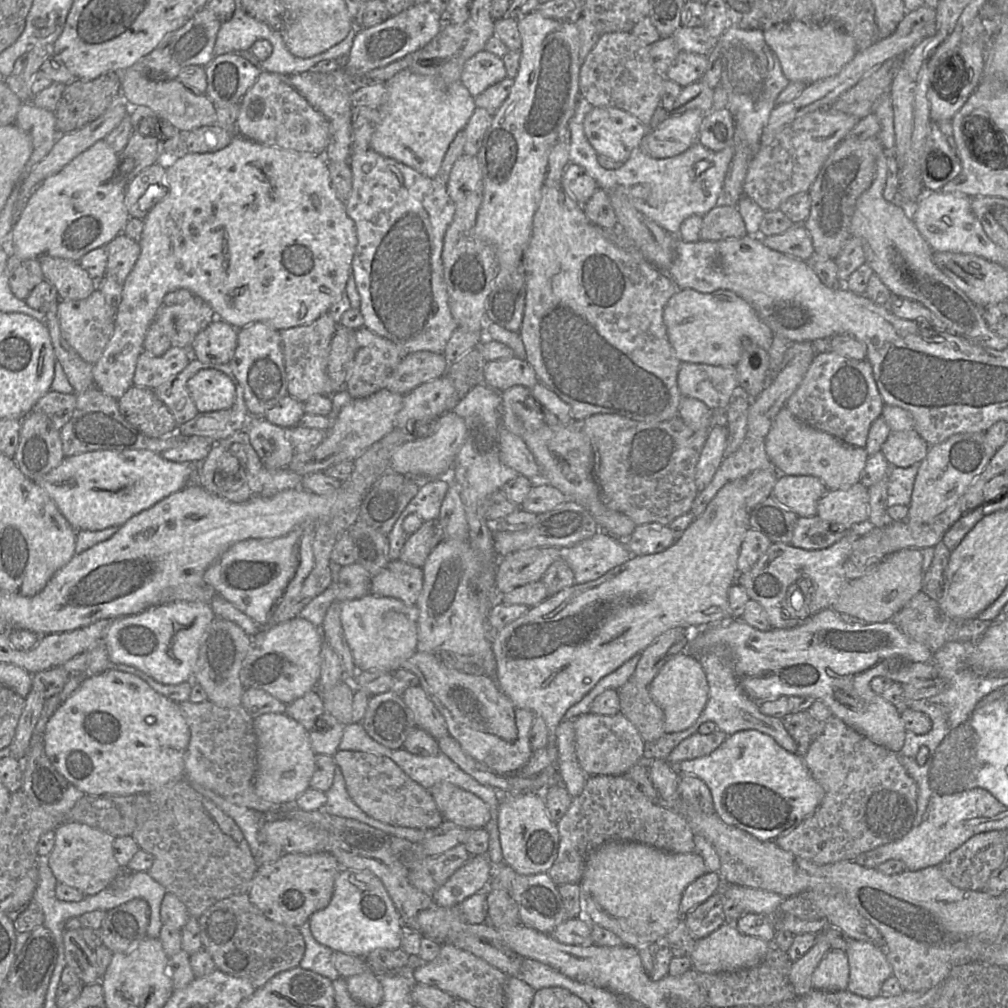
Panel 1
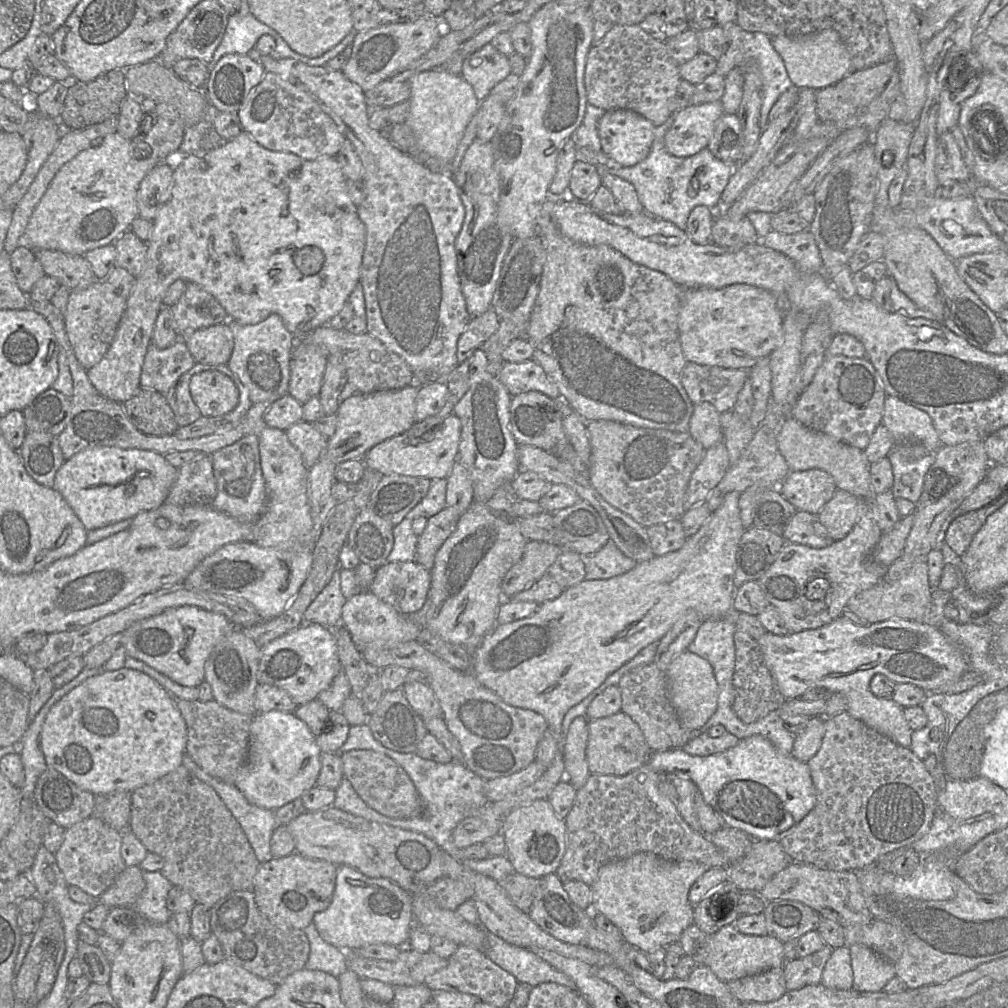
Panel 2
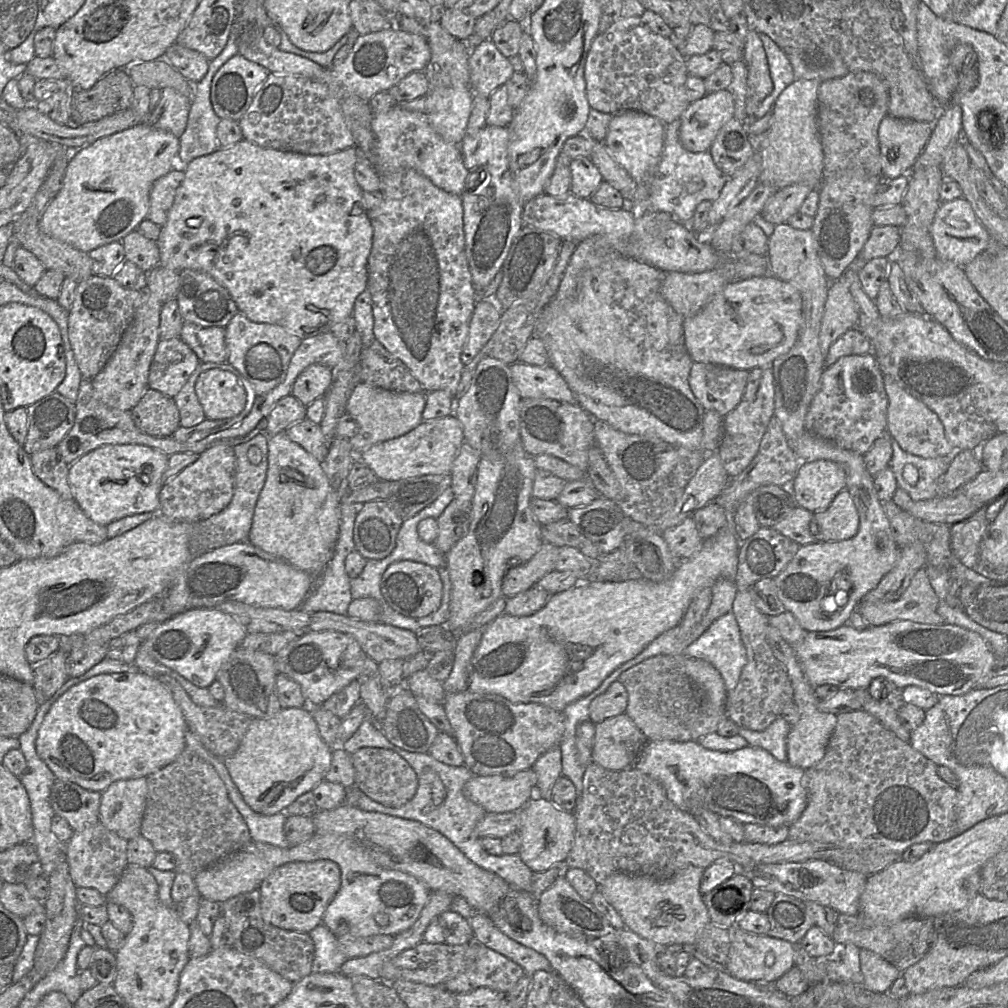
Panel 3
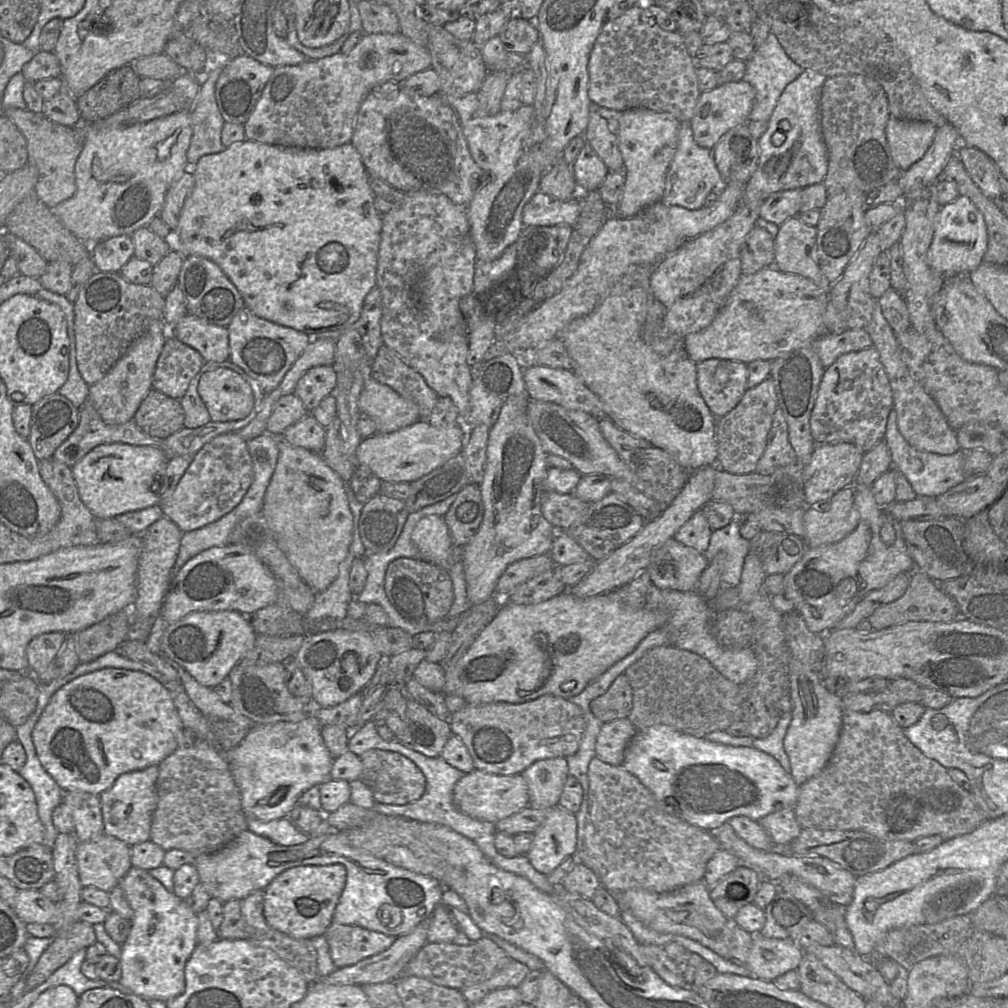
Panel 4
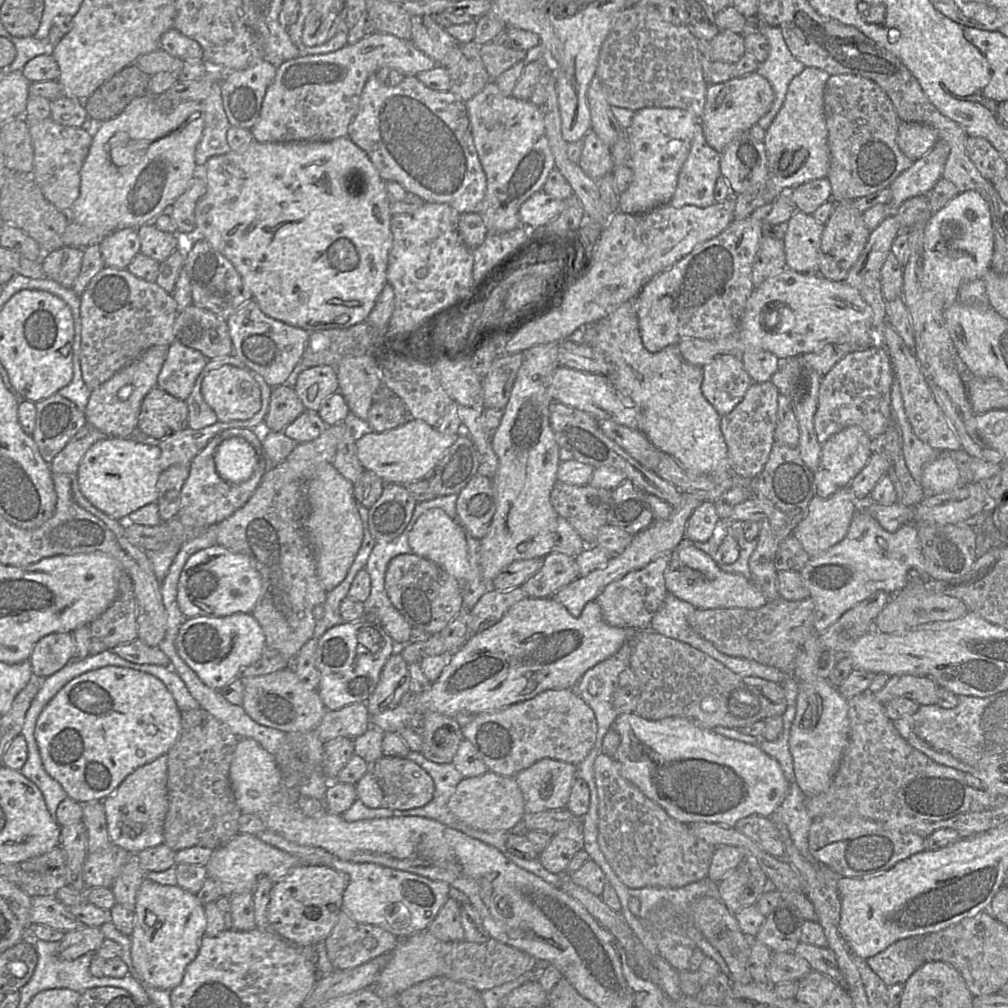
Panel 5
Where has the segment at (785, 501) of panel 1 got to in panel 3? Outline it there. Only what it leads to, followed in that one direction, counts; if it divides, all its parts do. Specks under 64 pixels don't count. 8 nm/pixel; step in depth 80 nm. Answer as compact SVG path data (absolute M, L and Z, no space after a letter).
M802 462L789 486L794 505L812 513L826 510L846 486L846 474L835 462Z

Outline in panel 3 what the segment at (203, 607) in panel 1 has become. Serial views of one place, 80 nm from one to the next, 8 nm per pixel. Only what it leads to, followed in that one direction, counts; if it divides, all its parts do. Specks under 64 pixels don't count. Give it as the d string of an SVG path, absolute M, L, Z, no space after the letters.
M196 608L159 623L143 641L149 654L194 685L208 688L223 663L241 646L248 632L229 614L217 608Z

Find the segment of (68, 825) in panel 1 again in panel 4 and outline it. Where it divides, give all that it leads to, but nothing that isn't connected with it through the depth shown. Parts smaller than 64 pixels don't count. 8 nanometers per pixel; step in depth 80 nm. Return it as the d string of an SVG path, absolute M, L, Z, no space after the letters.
M106 833L79 842L76 860L81 885L94 886L108 893L132 867L130 845Z

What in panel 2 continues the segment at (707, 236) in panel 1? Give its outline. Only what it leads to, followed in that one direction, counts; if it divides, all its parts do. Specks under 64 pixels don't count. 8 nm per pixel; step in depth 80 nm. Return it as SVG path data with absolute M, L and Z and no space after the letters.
M723 213L714 220L711 241L724 247L742 247L759 242L760 238L748 217L733 221Z

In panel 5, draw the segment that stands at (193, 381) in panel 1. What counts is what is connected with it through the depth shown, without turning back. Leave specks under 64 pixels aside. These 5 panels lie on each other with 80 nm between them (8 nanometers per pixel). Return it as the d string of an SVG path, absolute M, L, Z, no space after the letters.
M222 365L210 371L202 380L201 395L220 422L248 420L261 408L258 383L248 372L232 365Z

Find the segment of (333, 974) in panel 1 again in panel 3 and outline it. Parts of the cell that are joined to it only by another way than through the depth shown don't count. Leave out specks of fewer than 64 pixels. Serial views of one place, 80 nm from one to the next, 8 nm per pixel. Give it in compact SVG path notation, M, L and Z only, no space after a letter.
M323 924L317 925L308 934L315 945L313 972L339 973L347 957L340 949L336 935Z

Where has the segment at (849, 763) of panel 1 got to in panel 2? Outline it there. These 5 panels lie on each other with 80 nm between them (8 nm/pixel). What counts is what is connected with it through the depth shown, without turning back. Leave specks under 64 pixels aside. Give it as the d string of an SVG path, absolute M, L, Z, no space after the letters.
M847 711L826 717L825 733L817 753L806 763L817 792L814 808L778 838L793 862L835 871L862 870L899 848L909 847L928 831L934 817L937 791L922 759L852 717Z

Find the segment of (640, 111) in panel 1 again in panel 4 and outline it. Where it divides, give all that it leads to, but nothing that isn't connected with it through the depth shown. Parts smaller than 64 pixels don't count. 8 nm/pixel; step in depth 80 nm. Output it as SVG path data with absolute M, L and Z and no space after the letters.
M639 3L632 8L628 9L622 15L614 18L608 19L603 27L601 28L600 33L598 34L593 48L590 53L589 61L588 61L588 74L589 74L589 87L588 87L588 96L591 102L594 104L618 111L625 111L635 108L647 108L658 112L668 112L672 114L676 119L680 122L682 121L690 121L693 117L695 106L697 101L701 95L698 85L698 78L696 75L696 67L693 63L693 57L691 57L686 49L683 34L679 31L665 31L660 28L655 19L651 16L647 15L646 12L647 3Z

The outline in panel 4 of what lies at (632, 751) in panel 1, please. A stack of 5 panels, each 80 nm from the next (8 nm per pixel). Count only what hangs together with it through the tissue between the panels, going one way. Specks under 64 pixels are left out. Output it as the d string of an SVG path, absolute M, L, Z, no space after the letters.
M628 717L604 722L596 739L595 757L612 766L622 765L625 750L636 732Z

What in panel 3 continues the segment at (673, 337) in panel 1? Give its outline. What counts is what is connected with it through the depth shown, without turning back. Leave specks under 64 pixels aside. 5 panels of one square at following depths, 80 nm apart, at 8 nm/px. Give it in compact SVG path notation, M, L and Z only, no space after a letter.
M776 276L729 282L697 314L683 319L684 342L693 362L751 370L771 368L772 362L796 343L802 325L798 289Z

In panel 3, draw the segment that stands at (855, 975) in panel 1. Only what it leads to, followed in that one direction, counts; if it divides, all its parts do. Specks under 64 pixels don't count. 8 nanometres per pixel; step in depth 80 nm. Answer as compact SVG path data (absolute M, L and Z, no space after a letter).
M860 949L862 986L872 992L887 992L901 971L880 955L868 949Z

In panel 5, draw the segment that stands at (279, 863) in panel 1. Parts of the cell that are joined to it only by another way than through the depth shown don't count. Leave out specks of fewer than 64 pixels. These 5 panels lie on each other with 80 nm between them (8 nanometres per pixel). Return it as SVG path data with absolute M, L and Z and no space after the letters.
M299 865L273 884L267 906L272 929L288 942L316 944L331 933L340 914L349 875L326 865Z

